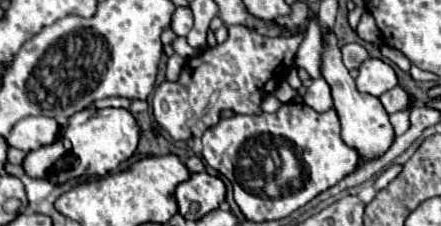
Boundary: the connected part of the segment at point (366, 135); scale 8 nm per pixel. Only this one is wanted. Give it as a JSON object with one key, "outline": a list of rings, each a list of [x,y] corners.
{"outline":[[[333,31],[323,35],[323,49],[321,49],[321,75],[331,87],[331,95],[335,101],[335,111],[339,113],[341,119],[341,137],[349,147],[355,147],[361,153],[361,159],[373,159],[385,153],[389,149],[395,133],[389,123],[389,115],[383,109],[381,101],[373,95],[361,93],[355,87],[353,77],[349,75],[347,67],[341,61],[341,49],[337,45],[337,37]]]}

